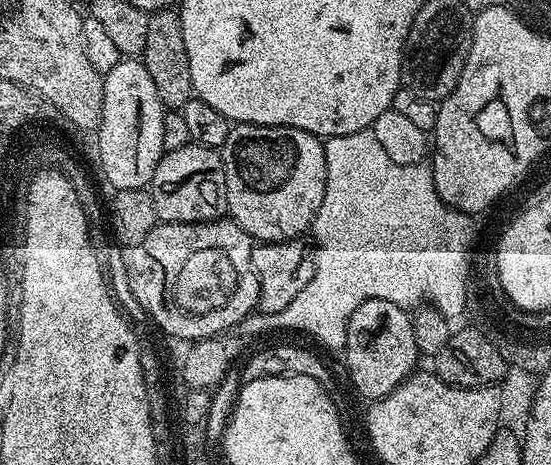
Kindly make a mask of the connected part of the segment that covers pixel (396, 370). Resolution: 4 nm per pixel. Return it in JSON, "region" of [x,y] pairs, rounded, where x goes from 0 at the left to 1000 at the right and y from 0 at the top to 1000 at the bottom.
{"region":[[[662,645],[662,654],[655,654],[641,680],[633,680],[628,761],[637,822],[655,854],[686,860],[706,852],[706,843],[746,811],[755,794],[753,776],[764,770],[748,677],[706,645]]]}

